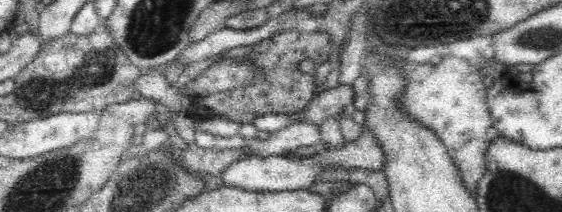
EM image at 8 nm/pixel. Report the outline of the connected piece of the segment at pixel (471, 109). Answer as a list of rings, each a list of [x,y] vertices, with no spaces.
[[[446,54],[426,64],[406,58],[403,72],[407,75],[407,84],[401,97],[401,109],[433,131],[447,147],[462,174],[462,181],[472,195],[476,193],[476,183],[485,169],[486,149],[490,141],[499,135],[486,103],[486,86],[478,71],[466,60]]]

